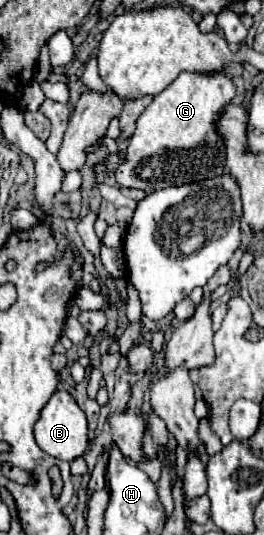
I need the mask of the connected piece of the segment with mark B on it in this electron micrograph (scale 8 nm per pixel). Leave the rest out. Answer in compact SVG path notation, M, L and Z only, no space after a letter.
M56 390L48 404L42 408L38 422L34 424L34 438L36 444L50 456L60 458L60 460L74 460L84 454L86 444L88 444L88 434L86 434L86 416L74 402L74 398L66 390Z

